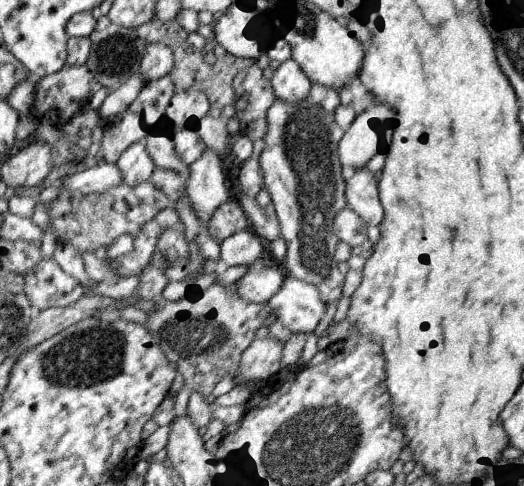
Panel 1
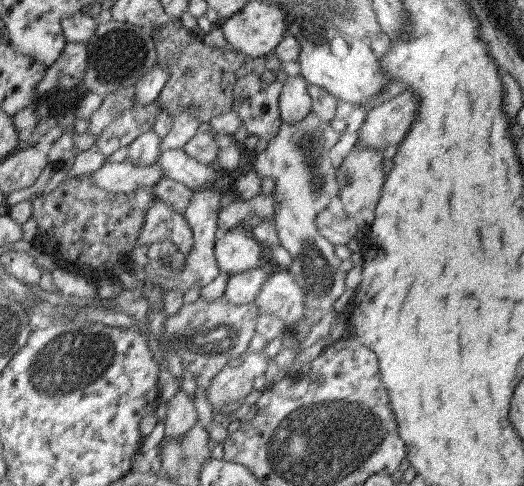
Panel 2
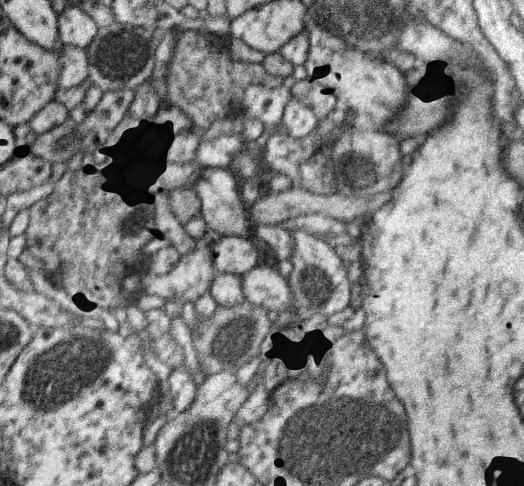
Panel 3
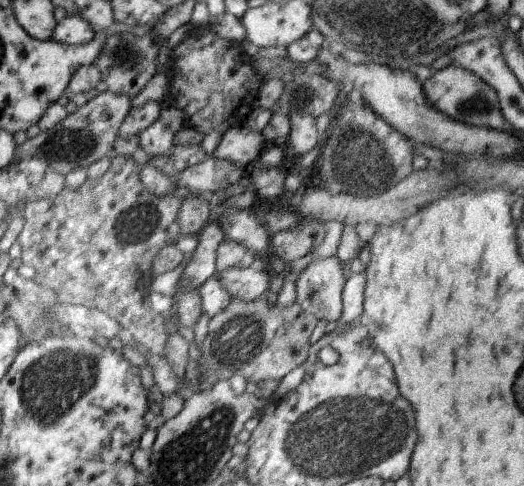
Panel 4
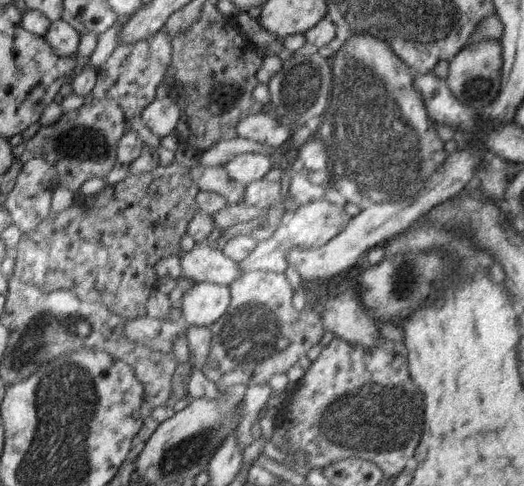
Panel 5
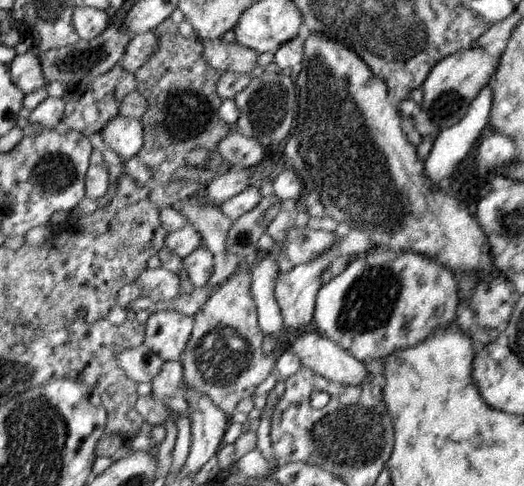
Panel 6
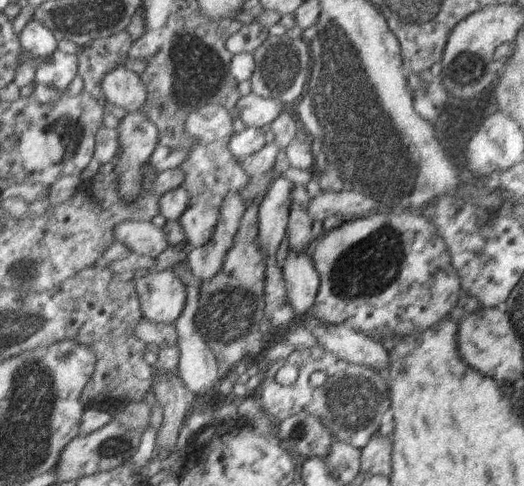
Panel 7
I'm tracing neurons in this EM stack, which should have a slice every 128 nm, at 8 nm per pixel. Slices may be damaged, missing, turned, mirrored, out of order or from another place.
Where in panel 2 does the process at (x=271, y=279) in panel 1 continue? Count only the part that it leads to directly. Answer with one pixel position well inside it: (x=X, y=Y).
(x=242, y=287)

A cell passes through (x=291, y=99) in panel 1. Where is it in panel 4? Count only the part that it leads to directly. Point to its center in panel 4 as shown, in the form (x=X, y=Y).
(x=303, y=137)

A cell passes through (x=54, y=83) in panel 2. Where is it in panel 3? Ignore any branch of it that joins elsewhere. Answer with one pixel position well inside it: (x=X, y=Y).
(x=74, y=61)

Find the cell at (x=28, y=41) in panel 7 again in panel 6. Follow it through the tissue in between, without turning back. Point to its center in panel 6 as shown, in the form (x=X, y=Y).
(x=24, y=69)

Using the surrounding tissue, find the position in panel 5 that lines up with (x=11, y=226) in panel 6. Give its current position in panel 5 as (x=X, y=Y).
(x=44, y=203)

